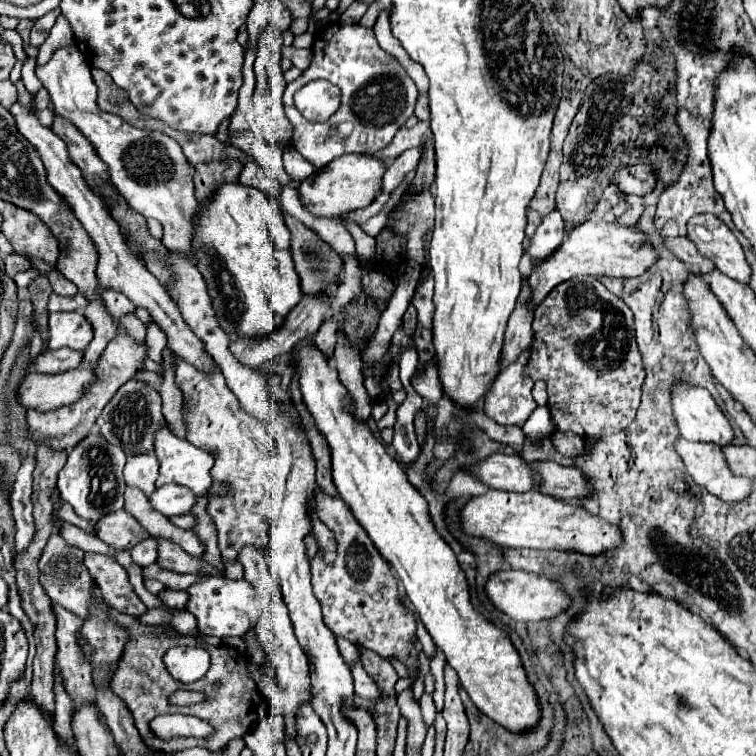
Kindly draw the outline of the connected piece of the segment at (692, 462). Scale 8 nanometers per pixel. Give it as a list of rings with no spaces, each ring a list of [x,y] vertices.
[[[678,438],[678,442],[676,442],[676,452],[680,454],[680,458],[682,458],[682,462],[686,464],[686,470],[688,470],[688,474],[694,478],[694,482],[700,484],[702,488],[706,488],[706,490],[708,490],[710,494],[714,494],[716,498],[720,498],[722,502],[736,504],[736,502],[746,500],[746,498],[752,494],[752,490],[754,490],[752,478],[732,474],[730,468],[728,468],[728,464],[726,464],[726,458],[724,458],[720,446],[716,446],[716,444],[702,444],[702,442],[690,442],[690,440]]]

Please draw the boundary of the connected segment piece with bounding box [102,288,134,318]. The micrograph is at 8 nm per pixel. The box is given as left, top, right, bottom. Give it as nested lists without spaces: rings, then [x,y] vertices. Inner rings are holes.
[[[106,290],[102,292],[104,300],[106,300],[106,306],[108,306],[108,312],[114,316],[114,318],[120,318],[122,314],[126,312],[134,312],[134,304],[130,304],[130,300],[126,296],[122,296],[122,292],[114,292],[114,290]]]

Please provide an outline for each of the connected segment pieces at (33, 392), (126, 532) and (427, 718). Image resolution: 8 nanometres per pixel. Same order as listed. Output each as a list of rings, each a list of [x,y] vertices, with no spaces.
[[[74,368],[60,374],[28,374],[18,386],[16,400],[26,410],[50,412],[80,400],[92,382],[92,368]]]
[[[124,508],[110,512],[110,516],[104,516],[96,524],[96,534],[112,548],[128,548],[128,550],[134,544],[150,538],[150,534],[140,526],[140,522]]]
[[[424,694],[424,696],[420,698],[420,710],[422,710],[422,718],[424,718],[426,728],[430,728],[432,722],[434,722],[434,718],[436,718],[436,708],[434,708],[434,700],[432,700],[432,696]]]

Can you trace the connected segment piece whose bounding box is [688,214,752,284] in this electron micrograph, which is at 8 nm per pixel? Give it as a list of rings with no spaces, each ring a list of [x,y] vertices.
[[[710,214],[692,216],[688,222],[688,238],[696,244],[698,252],[710,258],[728,278],[742,284],[750,282],[752,270],[744,258],[744,250],[722,220]]]

